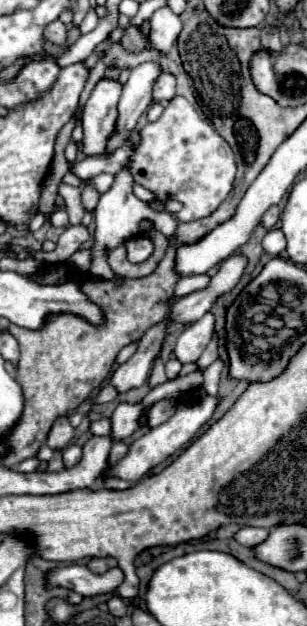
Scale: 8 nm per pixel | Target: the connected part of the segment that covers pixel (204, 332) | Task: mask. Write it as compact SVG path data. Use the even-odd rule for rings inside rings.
M206 313L202 319L196 323L188 325L184 333L176 341L176 357L180 363L194 363L202 355L204 347L208 345L210 337L214 333L214 313Z

